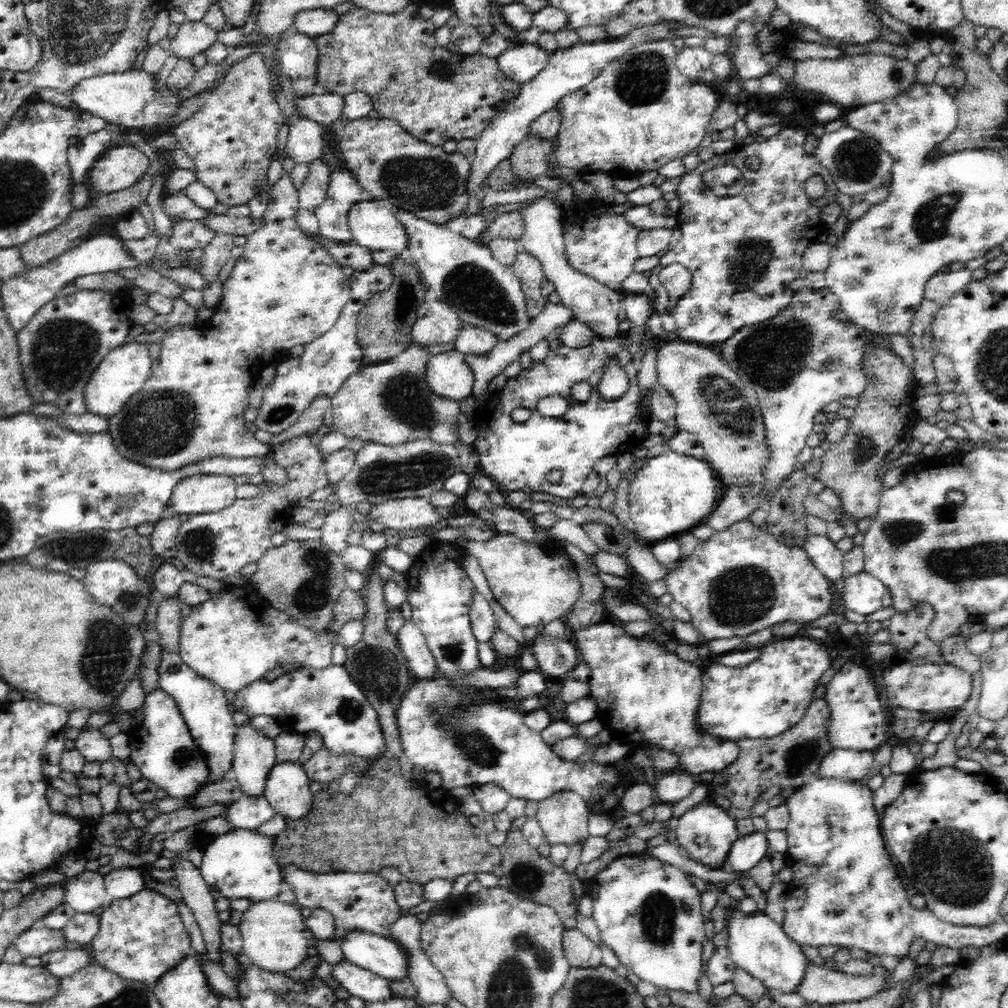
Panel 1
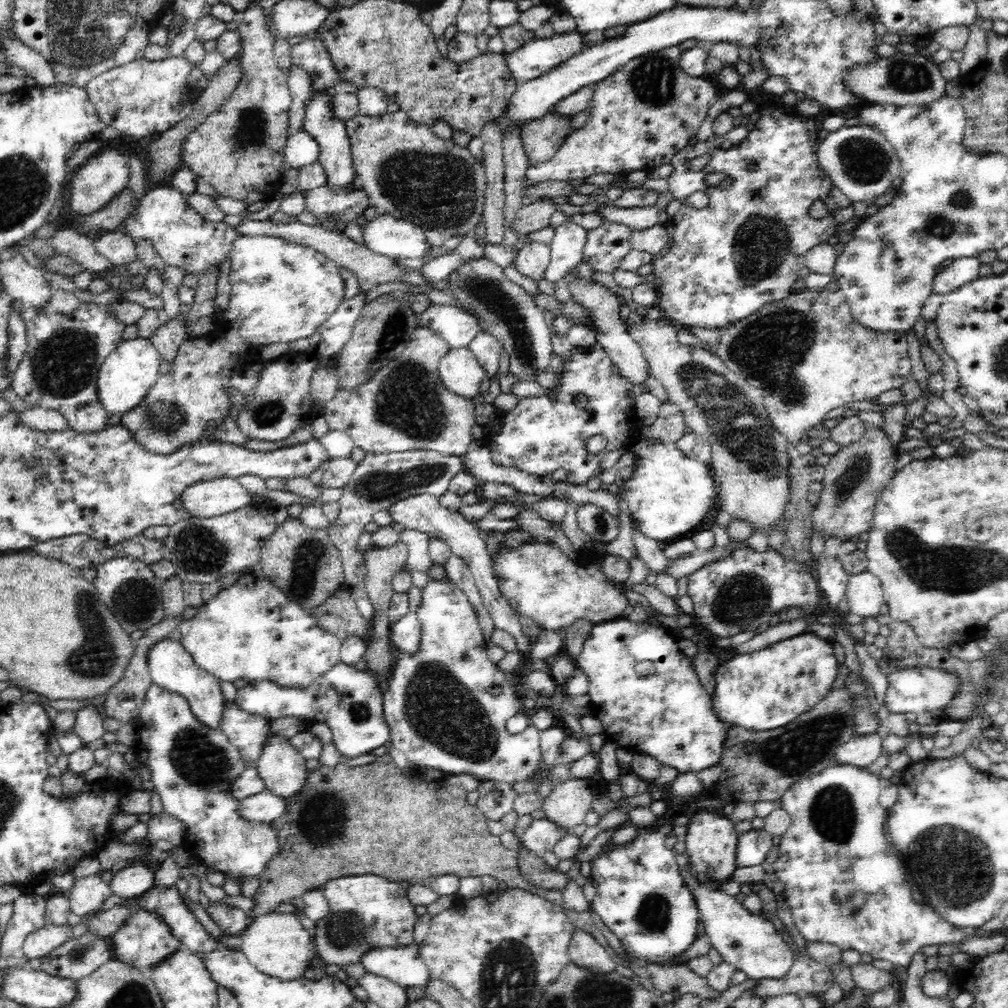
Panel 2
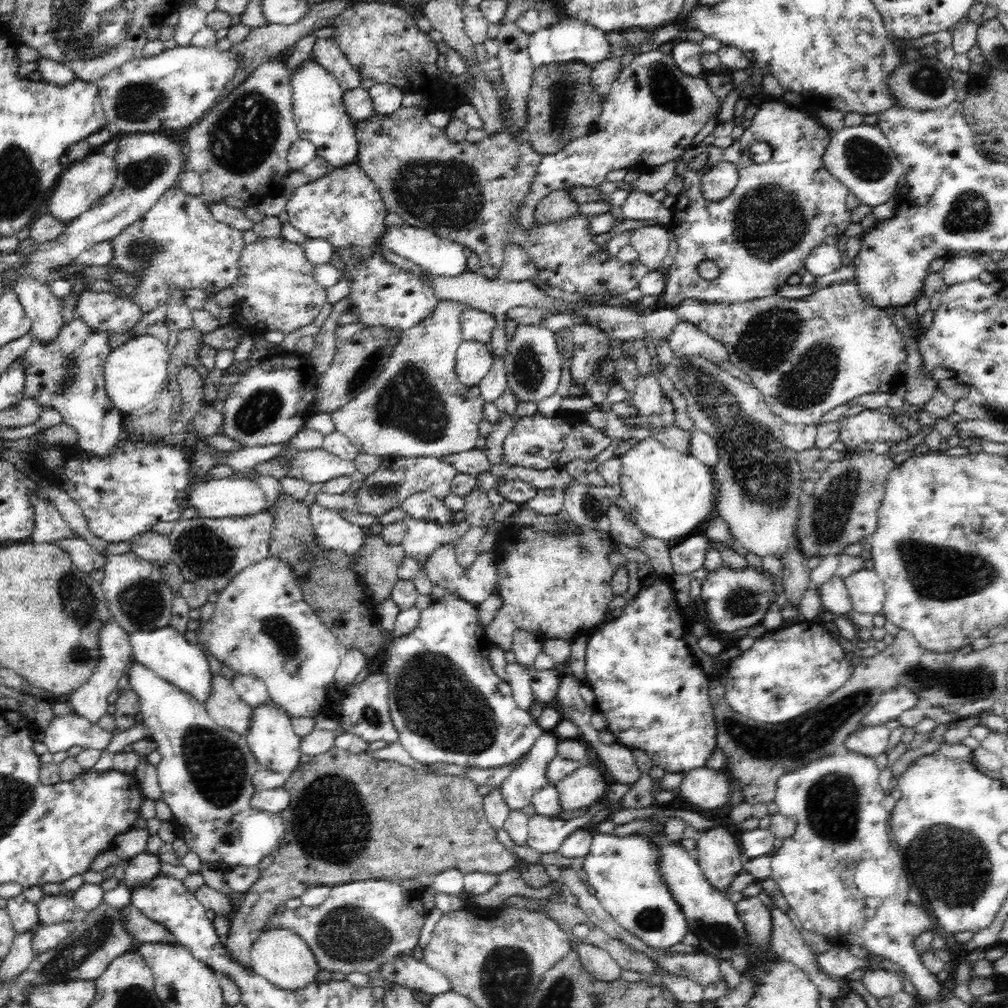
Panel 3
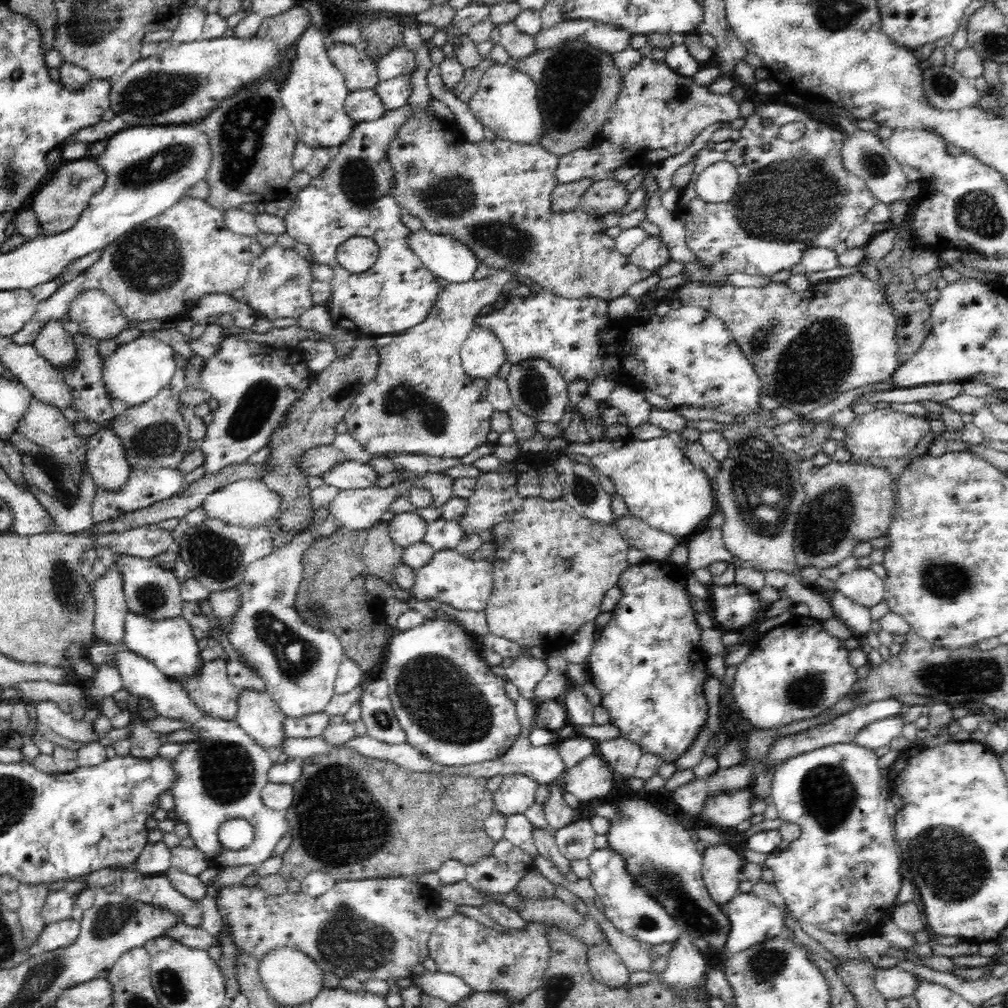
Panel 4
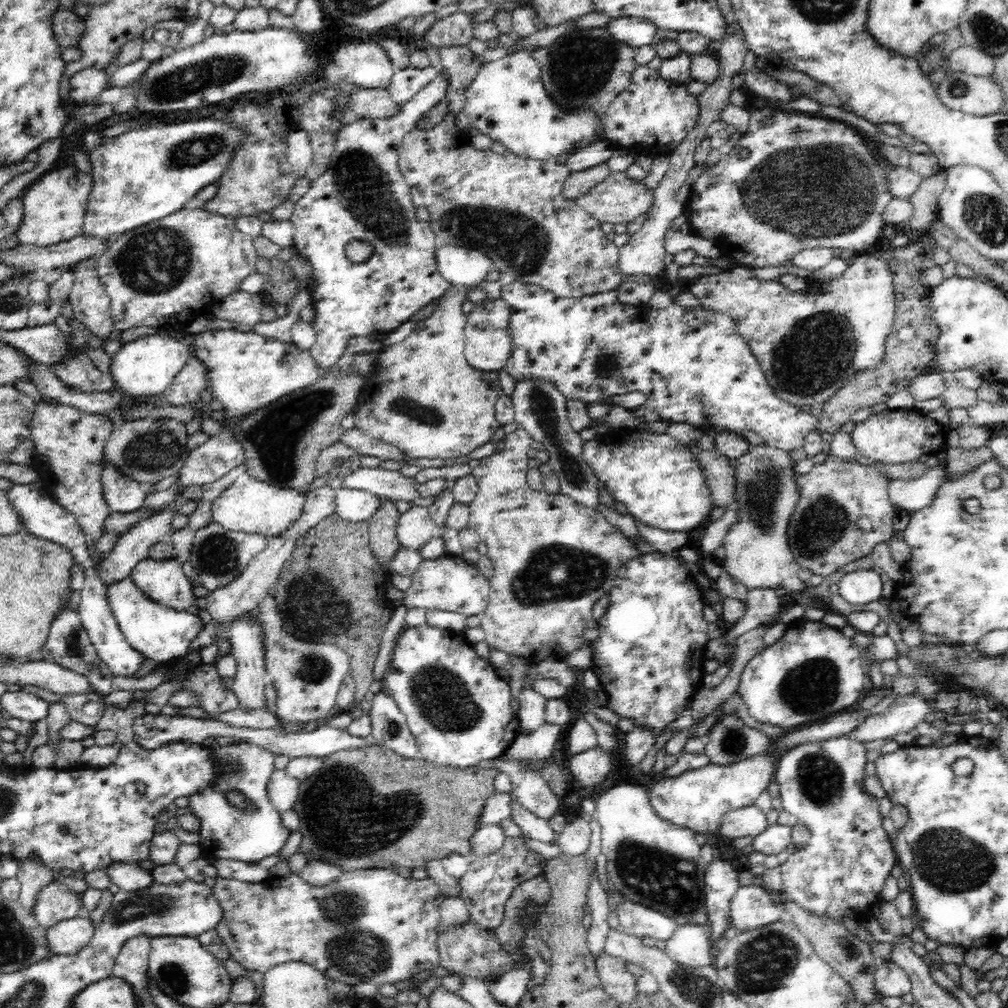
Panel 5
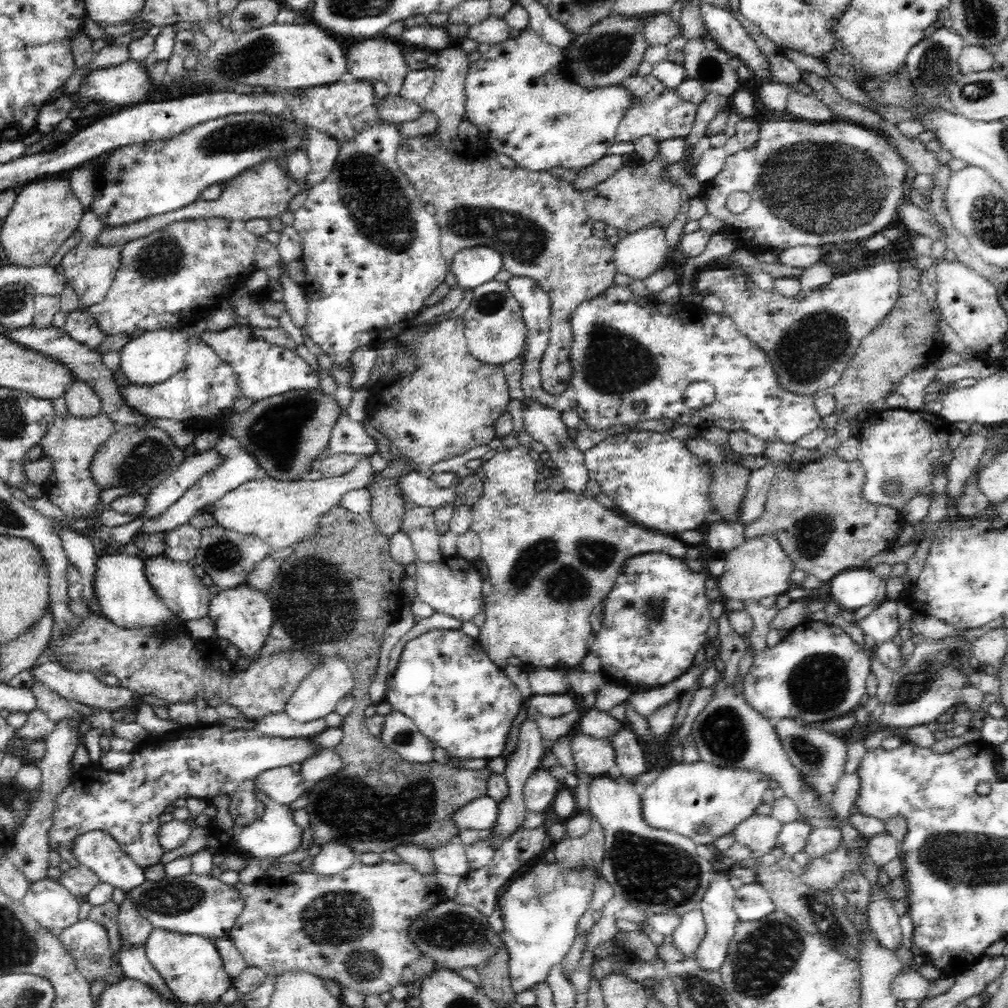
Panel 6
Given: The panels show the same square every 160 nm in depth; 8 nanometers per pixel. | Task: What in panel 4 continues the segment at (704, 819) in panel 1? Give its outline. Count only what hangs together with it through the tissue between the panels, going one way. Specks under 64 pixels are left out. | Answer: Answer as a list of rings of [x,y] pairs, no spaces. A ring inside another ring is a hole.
[[[710,845],[703,852],[703,879],[714,902],[723,908],[739,891],[738,884],[742,880],[742,856],[732,849],[730,845]]]

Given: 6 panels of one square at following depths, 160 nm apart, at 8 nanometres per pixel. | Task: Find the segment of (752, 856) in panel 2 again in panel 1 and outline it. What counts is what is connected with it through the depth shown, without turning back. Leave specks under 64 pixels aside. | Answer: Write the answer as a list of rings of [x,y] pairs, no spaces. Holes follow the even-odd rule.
[[[754,831],[739,836],[728,852],[726,865],[731,870],[747,871],[754,868],[768,852],[768,840],[765,831]]]

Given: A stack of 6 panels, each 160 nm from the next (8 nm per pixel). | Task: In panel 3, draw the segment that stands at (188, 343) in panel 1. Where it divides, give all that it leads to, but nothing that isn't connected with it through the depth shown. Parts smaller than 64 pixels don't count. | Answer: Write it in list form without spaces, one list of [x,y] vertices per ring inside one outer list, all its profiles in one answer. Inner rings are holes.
[[[282,237],[259,239],[243,245],[238,260],[239,278],[231,288],[236,294],[236,306],[240,310],[238,314],[246,319],[248,334],[253,334],[252,330],[258,330],[258,334],[265,334],[270,330],[280,330],[284,334],[290,334],[290,332],[310,324],[318,316],[322,306],[326,304],[327,289],[316,283],[313,276],[314,267],[315,264],[306,258],[303,246]]]

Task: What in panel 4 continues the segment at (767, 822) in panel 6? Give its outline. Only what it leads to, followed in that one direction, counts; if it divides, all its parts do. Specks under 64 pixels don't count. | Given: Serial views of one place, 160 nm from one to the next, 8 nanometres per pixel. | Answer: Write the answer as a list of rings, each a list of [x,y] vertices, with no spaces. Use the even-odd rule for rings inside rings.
[[[748,789],[718,792],[716,796],[706,800],[704,818],[708,824],[712,822],[716,828],[735,830],[740,822],[752,818],[753,799]]]

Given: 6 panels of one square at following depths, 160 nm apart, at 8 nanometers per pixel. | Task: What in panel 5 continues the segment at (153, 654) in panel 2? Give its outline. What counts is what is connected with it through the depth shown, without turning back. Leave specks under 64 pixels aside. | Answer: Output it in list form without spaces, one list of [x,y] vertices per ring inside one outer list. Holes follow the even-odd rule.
[[[130,575],[111,584],[106,591],[114,618],[127,644],[144,657],[152,659],[157,667],[179,662],[190,653],[190,644],[205,624],[195,611],[178,612],[147,598],[138,590]]]

